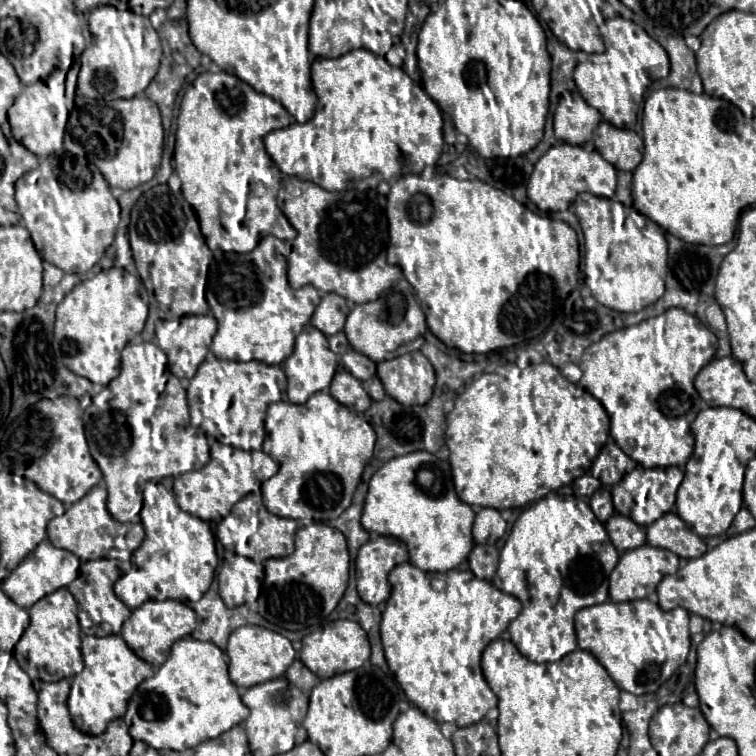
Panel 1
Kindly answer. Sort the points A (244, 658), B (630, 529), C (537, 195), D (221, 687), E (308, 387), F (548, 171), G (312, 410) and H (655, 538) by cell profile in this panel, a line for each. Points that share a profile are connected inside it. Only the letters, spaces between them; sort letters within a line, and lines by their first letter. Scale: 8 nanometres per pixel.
A
B
C F
D
E
G
H

